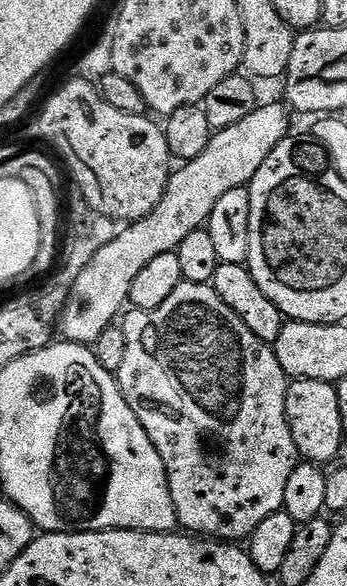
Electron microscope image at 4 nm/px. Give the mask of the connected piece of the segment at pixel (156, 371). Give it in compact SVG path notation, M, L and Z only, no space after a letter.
M183 282L177 287L175 294L171 294L171 298L163 302L163 306L146 312L126 311L120 327L123 330L123 338L127 338L127 350L123 357L123 366L119 366L119 370L115 373L117 385L121 387L127 406L135 410L135 418L139 418L143 430L147 430L147 438L151 438L155 450L159 450L159 458L163 458L178 525L186 533L196 534L201 538L212 538L218 542L244 541L252 536L259 522L263 522L263 518L271 518L271 514L284 509L287 481L290 480L291 474L297 469L299 463L295 438L291 438L291 426L287 422L285 413L287 390L291 380L285 375L283 366L279 366L276 351L247 328L235 310L223 302L223 298L219 296L212 284Z

